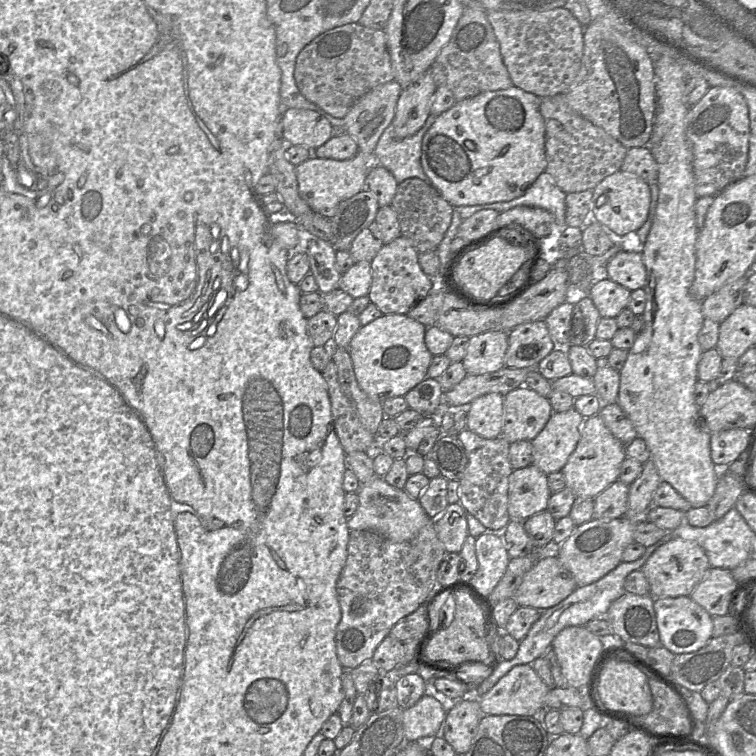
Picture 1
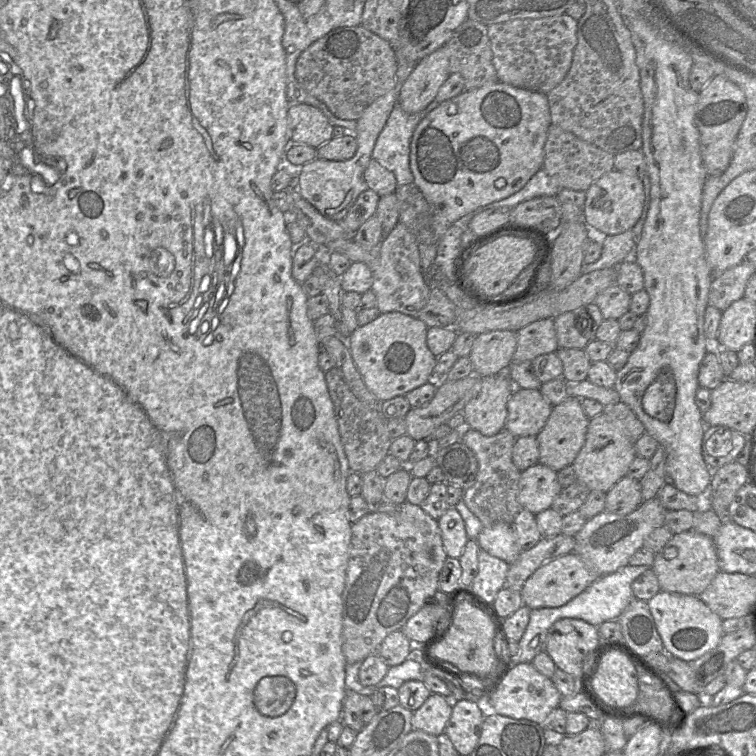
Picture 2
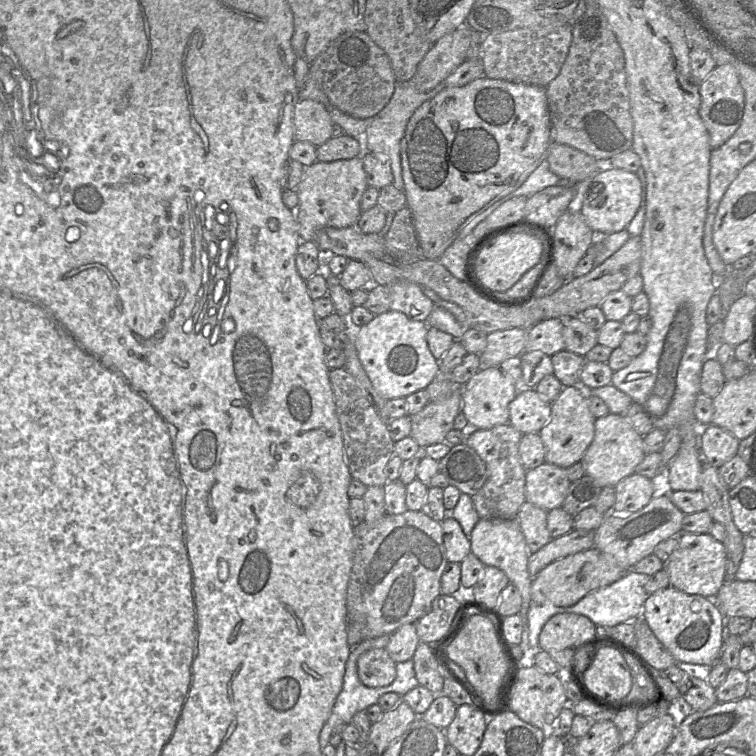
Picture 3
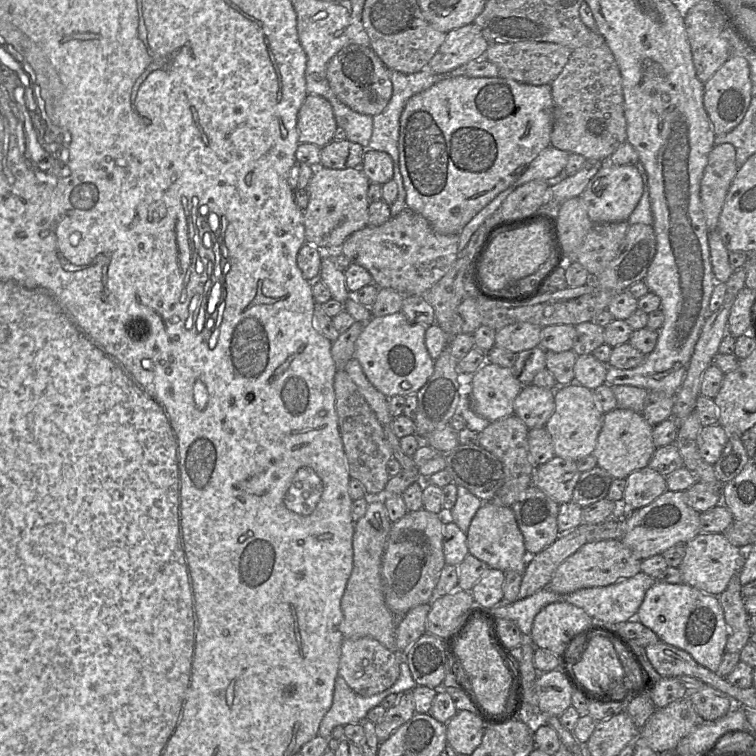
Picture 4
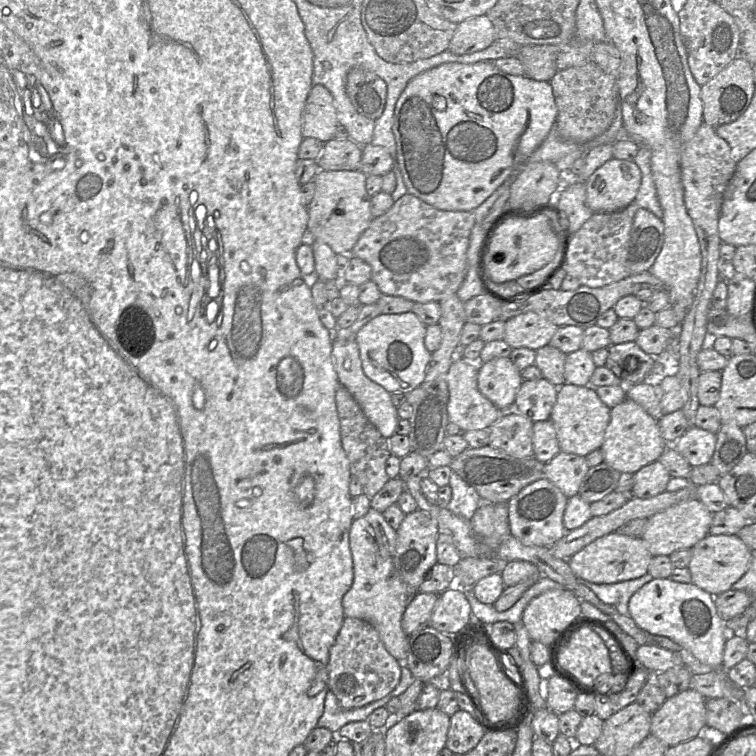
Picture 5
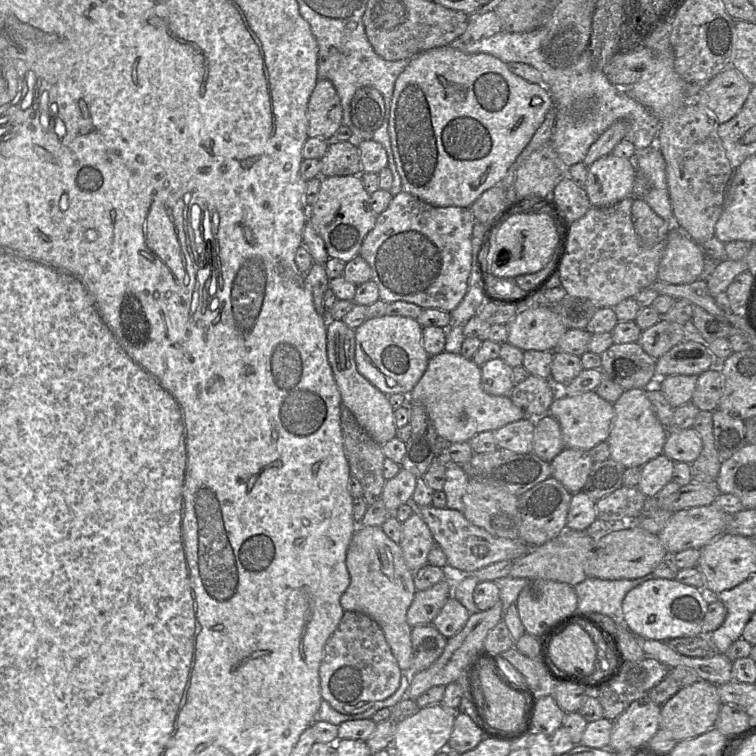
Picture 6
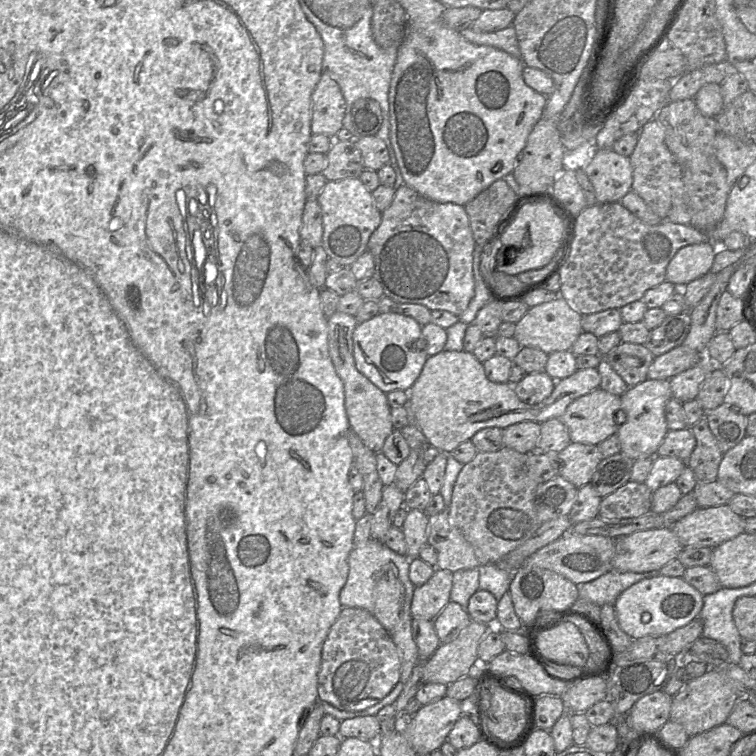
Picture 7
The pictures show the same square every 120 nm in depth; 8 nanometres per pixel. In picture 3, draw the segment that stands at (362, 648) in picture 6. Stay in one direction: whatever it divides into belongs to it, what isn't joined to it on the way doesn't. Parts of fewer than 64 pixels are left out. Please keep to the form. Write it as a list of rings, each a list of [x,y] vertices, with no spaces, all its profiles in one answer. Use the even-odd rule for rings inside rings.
[[[385,648],[371,649],[359,656],[357,671],[366,687],[385,687],[396,678],[396,663]]]

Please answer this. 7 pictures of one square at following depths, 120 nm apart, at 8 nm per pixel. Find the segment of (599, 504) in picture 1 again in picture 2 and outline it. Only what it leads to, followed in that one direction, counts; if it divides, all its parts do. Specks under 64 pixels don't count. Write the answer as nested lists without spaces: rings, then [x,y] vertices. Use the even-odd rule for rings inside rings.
[[[626,475],[606,493],[605,511],[626,515],[637,509],[641,503],[640,480]]]

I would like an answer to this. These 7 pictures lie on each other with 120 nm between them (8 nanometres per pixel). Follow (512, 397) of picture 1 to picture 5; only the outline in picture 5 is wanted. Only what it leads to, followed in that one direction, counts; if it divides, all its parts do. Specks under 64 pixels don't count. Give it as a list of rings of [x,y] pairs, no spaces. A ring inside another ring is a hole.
[[[545,378],[523,380],[516,393],[513,410],[533,423],[548,420],[557,399],[557,390],[558,387]]]

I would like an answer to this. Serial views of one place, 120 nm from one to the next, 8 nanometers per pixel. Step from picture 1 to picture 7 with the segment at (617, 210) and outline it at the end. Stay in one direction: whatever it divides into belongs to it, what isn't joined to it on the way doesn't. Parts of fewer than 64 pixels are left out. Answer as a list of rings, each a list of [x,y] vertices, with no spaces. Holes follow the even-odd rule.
[[[598,149],[584,168],[597,203],[620,201],[631,189],[633,172],[629,157],[610,149]]]

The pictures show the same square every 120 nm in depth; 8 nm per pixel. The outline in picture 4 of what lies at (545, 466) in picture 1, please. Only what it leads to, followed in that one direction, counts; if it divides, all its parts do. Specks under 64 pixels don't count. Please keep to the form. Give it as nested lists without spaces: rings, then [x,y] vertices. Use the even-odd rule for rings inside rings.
[[[576,382],[555,389],[554,412],[545,425],[553,442],[555,456],[578,461],[595,450],[603,425],[603,411],[593,390]]]

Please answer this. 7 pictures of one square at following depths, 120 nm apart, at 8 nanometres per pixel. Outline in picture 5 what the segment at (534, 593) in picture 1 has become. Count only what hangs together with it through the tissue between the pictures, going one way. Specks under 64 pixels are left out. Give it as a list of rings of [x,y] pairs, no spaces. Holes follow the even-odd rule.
[[[611,532],[599,537],[574,554],[568,564],[575,576],[595,584],[612,584],[639,578],[648,573],[653,555],[641,537]]]

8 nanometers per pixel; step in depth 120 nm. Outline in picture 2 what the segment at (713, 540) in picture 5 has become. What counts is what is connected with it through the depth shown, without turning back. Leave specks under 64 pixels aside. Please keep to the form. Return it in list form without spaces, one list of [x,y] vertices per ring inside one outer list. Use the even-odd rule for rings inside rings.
[[[694,529],[673,534],[664,548],[655,553],[651,568],[658,578],[661,591],[696,596],[700,596],[720,571],[714,540]]]

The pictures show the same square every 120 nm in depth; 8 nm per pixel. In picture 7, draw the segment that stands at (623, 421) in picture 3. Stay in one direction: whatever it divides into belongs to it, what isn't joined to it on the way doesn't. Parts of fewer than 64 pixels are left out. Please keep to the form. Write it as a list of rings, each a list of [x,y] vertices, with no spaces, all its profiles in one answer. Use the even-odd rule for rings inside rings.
[[[646,379],[628,387],[621,395],[621,409],[625,413],[625,422],[618,426],[616,435],[623,454],[633,460],[657,455],[657,450],[668,432],[665,409],[671,397],[670,382],[666,379]]]

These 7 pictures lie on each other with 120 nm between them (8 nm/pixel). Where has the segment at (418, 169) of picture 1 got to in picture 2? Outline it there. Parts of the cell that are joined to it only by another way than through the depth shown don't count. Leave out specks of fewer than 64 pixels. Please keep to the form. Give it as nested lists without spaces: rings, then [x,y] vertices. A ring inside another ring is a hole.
[[[435,99],[420,112],[408,114],[396,103],[376,140],[372,158],[394,173],[398,186],[414,182],[410,169],[411,139],[417,125],[438,105]]]

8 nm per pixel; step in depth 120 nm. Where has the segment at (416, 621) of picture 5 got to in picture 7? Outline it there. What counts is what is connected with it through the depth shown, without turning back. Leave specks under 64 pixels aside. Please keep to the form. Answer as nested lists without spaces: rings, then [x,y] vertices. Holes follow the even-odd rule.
[[[436,568],[432,577],[414,589],[411,602],[412,618],[434,620],[450,602],[453,572]]]

